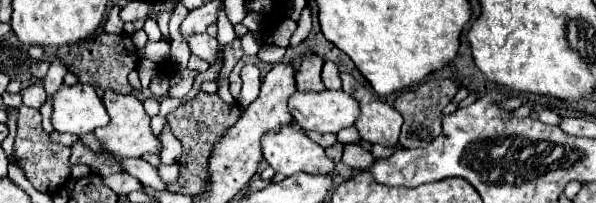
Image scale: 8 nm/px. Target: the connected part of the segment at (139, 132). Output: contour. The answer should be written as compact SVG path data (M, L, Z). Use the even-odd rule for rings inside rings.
M104 93L104 105L110 113L110 125L96 129L96 139L106 151L112 151L120 159L132 159L142 157L146 153L160 153L160 139L152 133L150 127L150 115L144 111L144 105L134 95L120 95L120 93Z

